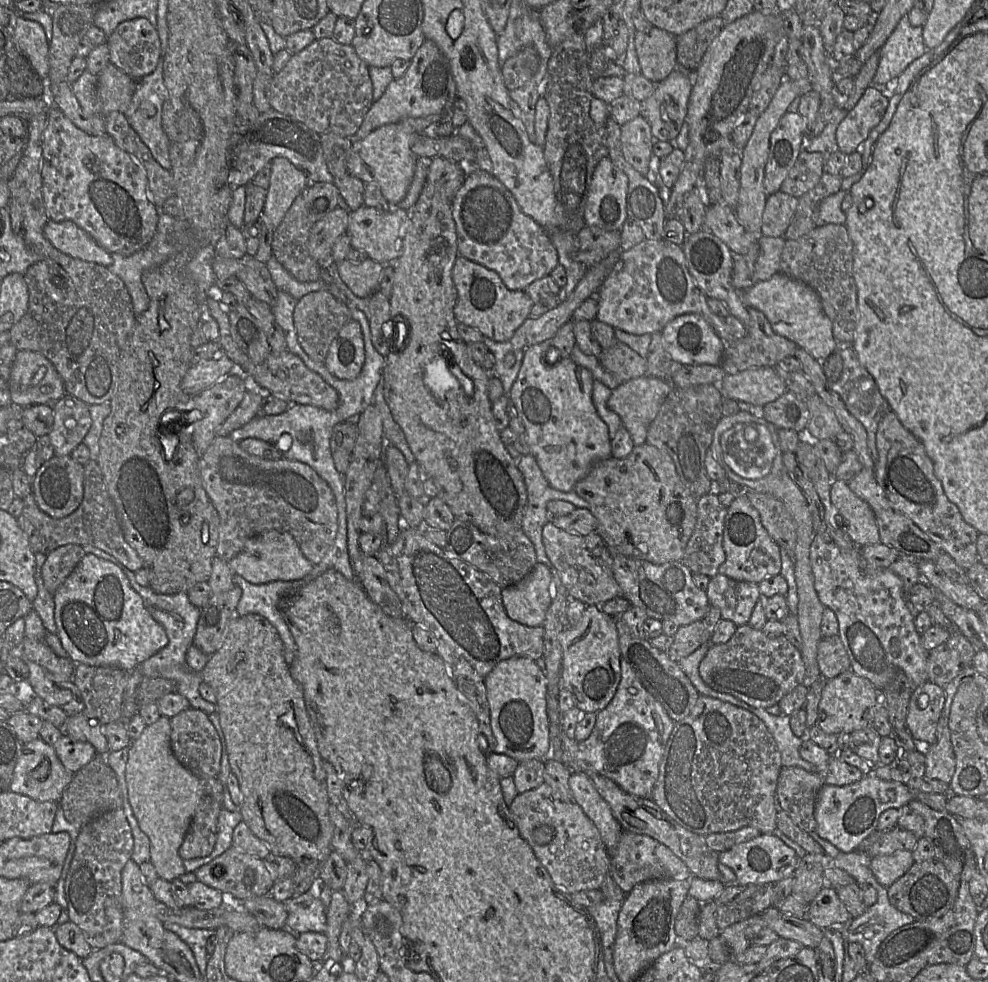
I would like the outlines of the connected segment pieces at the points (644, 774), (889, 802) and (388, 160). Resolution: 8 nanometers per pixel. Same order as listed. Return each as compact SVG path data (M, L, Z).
M623 657L620 667L621 680L614 697L604 709L597 712L595 726L587 739L578 742L578 750L595 772L613 780L635 797L650 798L676 722L645 689Z
M865 776L861 781L845 786L825 784L819 791L815 805L816 832L840 852L856 851L861 842L877 830L879 818L885 810L900 809L913 799L919 800L934 810L946 812L947 796L945 794L913 791L907 784L899 781Z
M389 124L353 142L347 163L349 173L365 184L375 184L391 205L398 205L406 196L415 175L418 157L411 146L425 132L406 131L400 124Z

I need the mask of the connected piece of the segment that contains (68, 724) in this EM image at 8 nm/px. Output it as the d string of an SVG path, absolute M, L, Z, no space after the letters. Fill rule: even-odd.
M77 713L67 716L64 727L61 730L64 736L91 743L97 754L108 754L110 750L107 738L101 730L102 725L91 720L84 713Z

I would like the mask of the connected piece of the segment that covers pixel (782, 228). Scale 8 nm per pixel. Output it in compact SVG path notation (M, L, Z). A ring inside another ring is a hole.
M781 191L768 196L762 217L761 234L783 238L798 207L798 198Z

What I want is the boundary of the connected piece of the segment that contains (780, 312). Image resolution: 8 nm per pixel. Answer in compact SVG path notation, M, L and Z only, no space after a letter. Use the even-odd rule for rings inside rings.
M778 272L769 280L741 292L741 300L744 305L762 312L776 334L795 342L817 361L824 360L838 348L831 320L823 311L819 295L803 282Z

